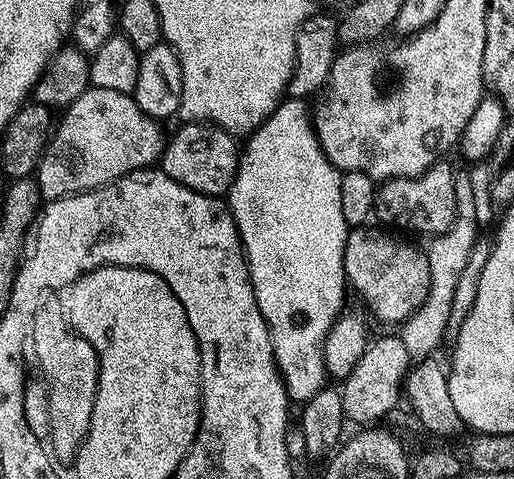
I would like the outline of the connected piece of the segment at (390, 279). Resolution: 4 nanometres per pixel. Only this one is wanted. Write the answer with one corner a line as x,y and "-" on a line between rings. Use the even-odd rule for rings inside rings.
378,225
372,226
353,226
346,234
344,267
347,284
360,295
363,303
378,320
398,325
405,322
427,299
428,287
431,286
428,259
420,247
418,249
398,238
401,236
395,232

